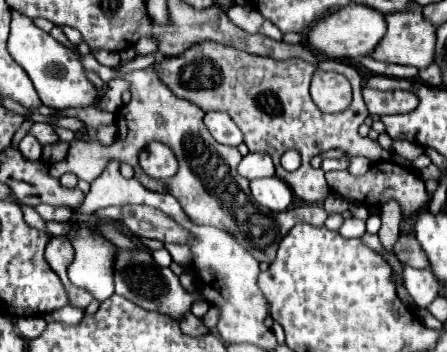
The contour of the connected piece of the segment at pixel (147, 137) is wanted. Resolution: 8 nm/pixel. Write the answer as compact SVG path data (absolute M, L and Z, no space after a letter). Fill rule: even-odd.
M88 54L82 56L82 64L86 70L96 72L104 82L110 78L124 78L132 84L132 102L122 106L116 112L116 126L118 126L118 138L110 146L102 146L98 142L90 140L72 140L70 152L66 160L52 164L50 172L52 176L60 178L66 172L76 174L79 180L93 181L108 164L108 160L120 160L134 166L134 178L140 180L148 190L152 192L168 192L174 194L174 198L184 208L184 214L192 220L192 224L200 226L216 226L220 230L230 232L258 262L268 262L276 258L276 250L280 240L300 222L310 226L324 226L324 220L328 218L326 210L320 204L302 204L296 208L288 208L286 212L272 212L256 200L252 200L250 194L250 182L236 172L238 162L242 160L238 148L222 146L216 140L212 140L210 132L202 124L204 110L198 108L192 102L186 102L172 94L172 90L160 82L156 68L148 66L144 70L134 70L128 74L118 74L112 68L100 66L98 60ZM150 142L162 142L170 146L178 160L178 172L170 178L152 178L142 172L138 164L138 154L142 148L146 148Z

